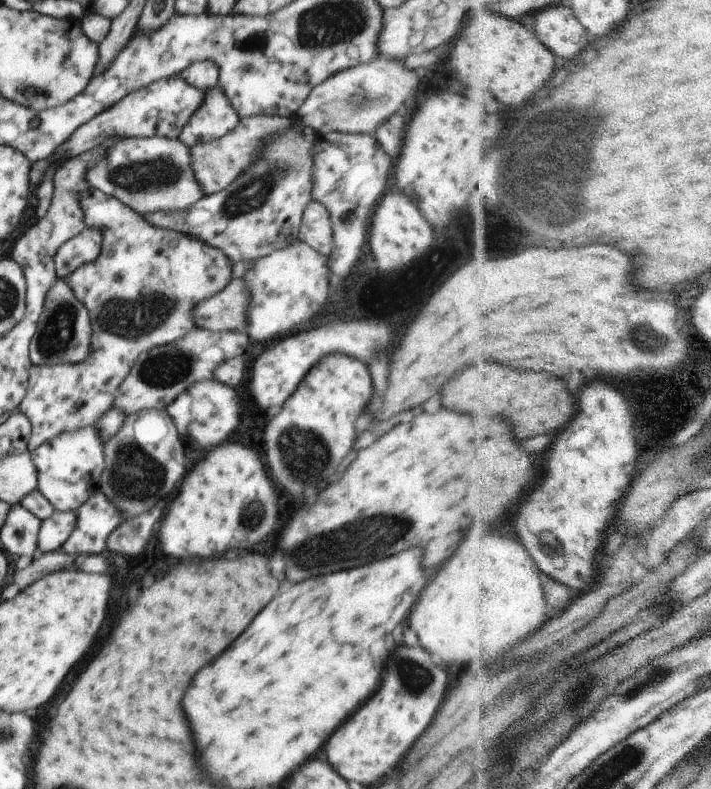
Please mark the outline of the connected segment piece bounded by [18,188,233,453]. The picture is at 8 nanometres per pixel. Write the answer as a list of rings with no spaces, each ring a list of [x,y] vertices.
[[[95,188],[80,192],[78,204],[84,212],[86,226],[100,230],[103,238],[98,258],[79,266],[65,278],[76,298],[88,309],[92,323],[91,352],[84,362],[78,364],[31,364],[28,370],[28,388],[18,406],[18,411],[31,422],[27,446],[29,453],[62,432],[95,425],[114,404],[118,388],[130,374],[137,358],[150,349],[172,344],[198,330],[192,318],[194,308],[200,302],[220,294],[232,282],[232,260],[220,248],[214,248],[176,230],[156,228],[115,196]]]

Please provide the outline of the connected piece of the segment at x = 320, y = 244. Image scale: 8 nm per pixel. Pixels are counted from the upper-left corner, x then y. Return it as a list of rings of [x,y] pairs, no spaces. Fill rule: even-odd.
[[[313,200],[306,205],[298,238],[324,256],[332,252],[334,248],[333,226],[330,212],[325,210],[324,204]]]

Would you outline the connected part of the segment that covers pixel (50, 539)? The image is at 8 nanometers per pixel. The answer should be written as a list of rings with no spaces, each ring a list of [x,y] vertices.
[[[54,511],[50,518],[41,521],[37,554],[48,554],[60,550],[75,526],[76,514],[74,511]]]

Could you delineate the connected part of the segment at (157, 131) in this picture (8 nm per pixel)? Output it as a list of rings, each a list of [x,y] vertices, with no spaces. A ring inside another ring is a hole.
[[[174,75],[172,78],[166,78],[166,80],[158,79],[158,82],[142,87],[132,94],[128,94],[126,98],[122,98],[118,104],[114,104],[112,108],[100,112],[96,118],[92,118],[90,122],[86,122],[84,126],[79,126],[72,136],[62,142],[58,148],[56,148],[56,154],[42,162],[36,162],[34,164],[34,170],[32,170],[32,178],[30,178],[30,196],[28,196],[28,208],[34,204],[36,191],[38,190],[38,182],[42,182],[42,174],[44,170],[48,168],[48,164],[52,165],[52,162],[56,162],[56,158],[62,158],[64,162],[70,160],[70,158],[76,158],[80,156],[82,152],[86,150],[92,150],[94,146],[100,146],[106,138],[110,138],[114,132],[120,134],[120,138],[124,138],[124,134],[128,138],[132,136],[138,136],[138,138],[146,138],[146,136],[156,136],[160,138],[179,138],[182,128],[186,126],[186,122],[192,118],[192,112],[196,112],[200,106],[204,104],[204,91],[190,86],[186,80],[182,77]]]

